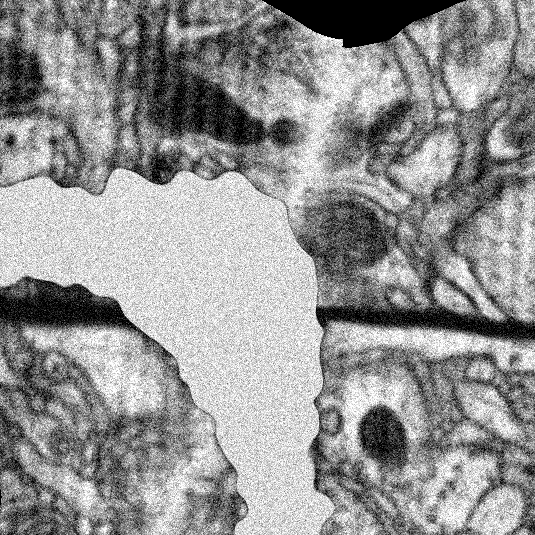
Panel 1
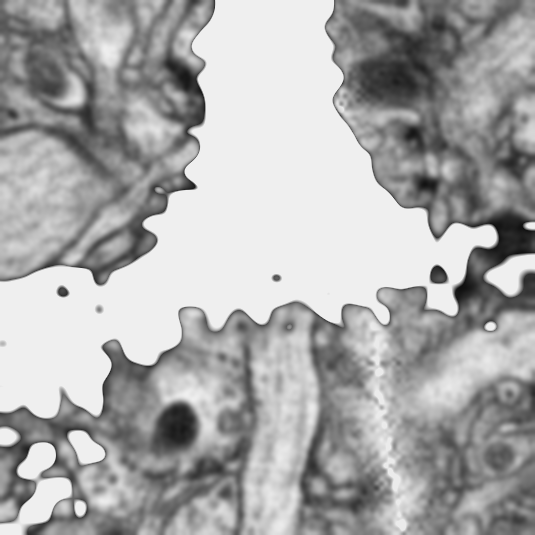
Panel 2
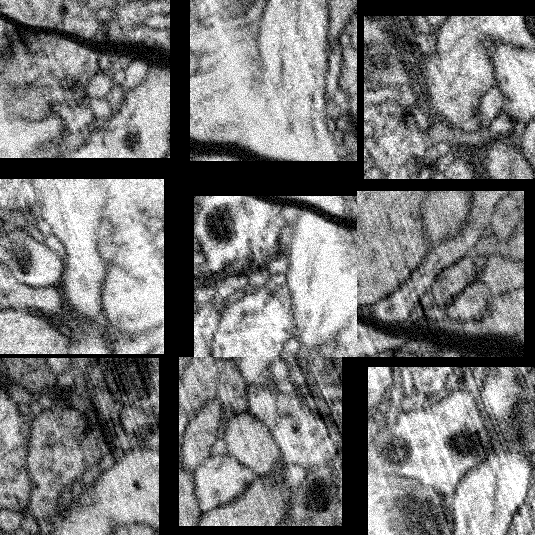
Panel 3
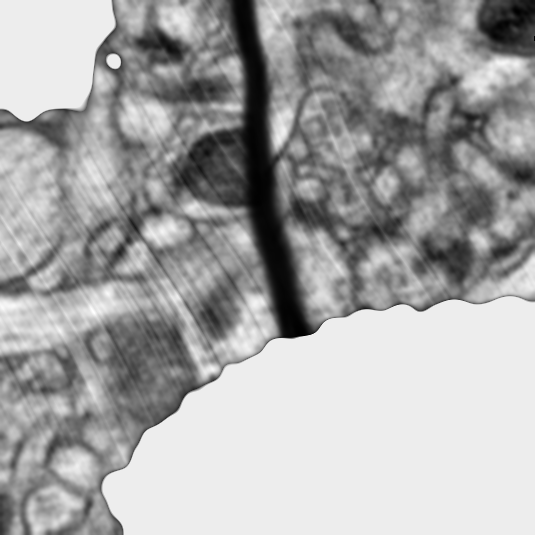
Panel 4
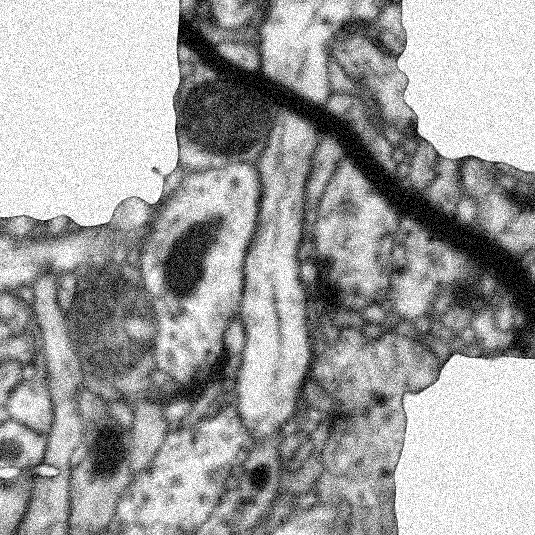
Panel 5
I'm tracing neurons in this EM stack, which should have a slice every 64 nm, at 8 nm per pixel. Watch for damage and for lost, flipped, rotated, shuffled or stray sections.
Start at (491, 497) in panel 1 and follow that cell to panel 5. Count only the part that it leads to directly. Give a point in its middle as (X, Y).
(30, 404)

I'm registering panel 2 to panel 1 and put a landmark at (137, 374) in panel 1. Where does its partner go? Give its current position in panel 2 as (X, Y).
(427, 387)

